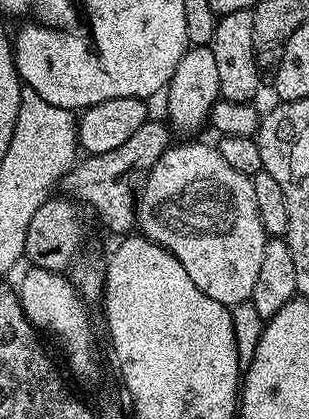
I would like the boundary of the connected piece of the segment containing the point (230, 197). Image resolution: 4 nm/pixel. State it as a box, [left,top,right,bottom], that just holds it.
[136,142,268,308]

